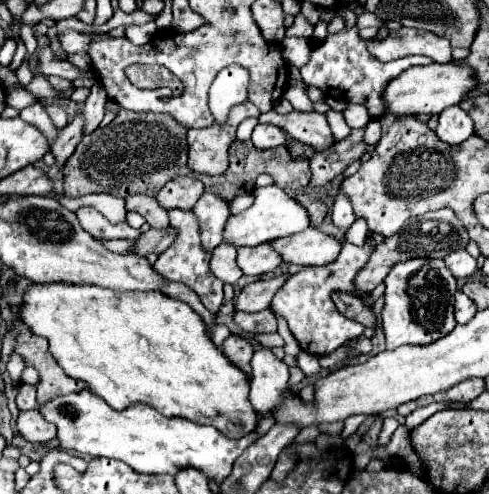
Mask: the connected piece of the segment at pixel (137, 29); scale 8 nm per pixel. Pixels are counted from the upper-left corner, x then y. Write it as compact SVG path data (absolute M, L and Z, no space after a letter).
M148 22L144 26L128 26L126 38L130 38L130 42L134 42L134 44L146 44L156 36L156 32L158 32L158 28L156 28L154 22Z

